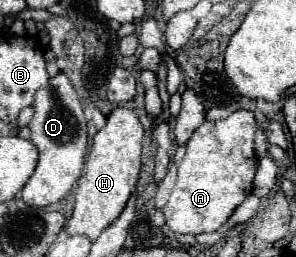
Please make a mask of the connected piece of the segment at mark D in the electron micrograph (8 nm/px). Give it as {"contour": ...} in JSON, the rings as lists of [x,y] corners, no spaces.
{"contour":[[[63,72],[53,76],[49,80],[49,86],[37,90],[33,108],[35,116],[29,128],[31,142],[39,150],[39,162],[35,166],[33,176],[23,186],[21,196],[29,206],[47,206],[59,202],[81,176],[83,156],[87,152],[87,124],[83,118],[83,108],[77,98],[77,92]]]}

